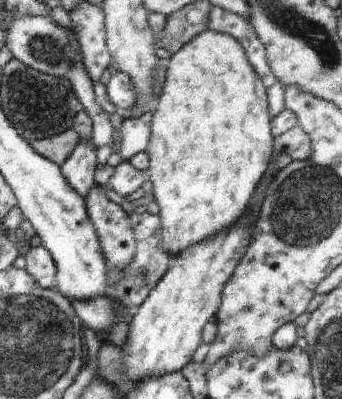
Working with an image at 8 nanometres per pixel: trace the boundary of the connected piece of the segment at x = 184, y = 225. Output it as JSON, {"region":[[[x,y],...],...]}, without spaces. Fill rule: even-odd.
{"region":[[[208,29],[202,34],[198,34],[186,46],[182,46],[178,52],[170,56],[162,94],[158,98],[150,124],[151,134],[148,150],[146,150],[149,155],[149,168],[146,176],[154,185],[152,194],[154,194],[154,200],[160,208],[158,216],[161,222],[160,234],[162,236],[160,238],[162,238],[162,246],[166,248],[166,254],[175,257],[182,254],[186,248],[190,250],[190,246],[196,246],[198,242],[204,242],[206,238],[212,238],[212,236],[216,236],[224,230],[230,230],[238,222],[238,218],[249,210],[252,194],[259,186],[266,168],[268,168],[273,150],[274,138],[271,132],[271,116],[269,114],[266,88],[262,84],[262,80],[258,78],[258,74],[254,72],[252,66],[248,63],[242,46],[232,36]]]}

